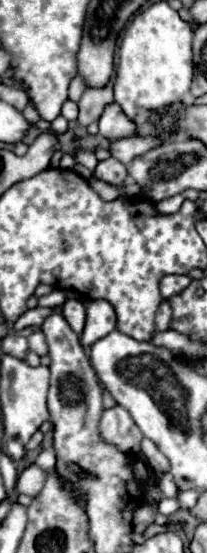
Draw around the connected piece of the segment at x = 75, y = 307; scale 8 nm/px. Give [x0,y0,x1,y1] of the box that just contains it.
[62,299,86,335]

